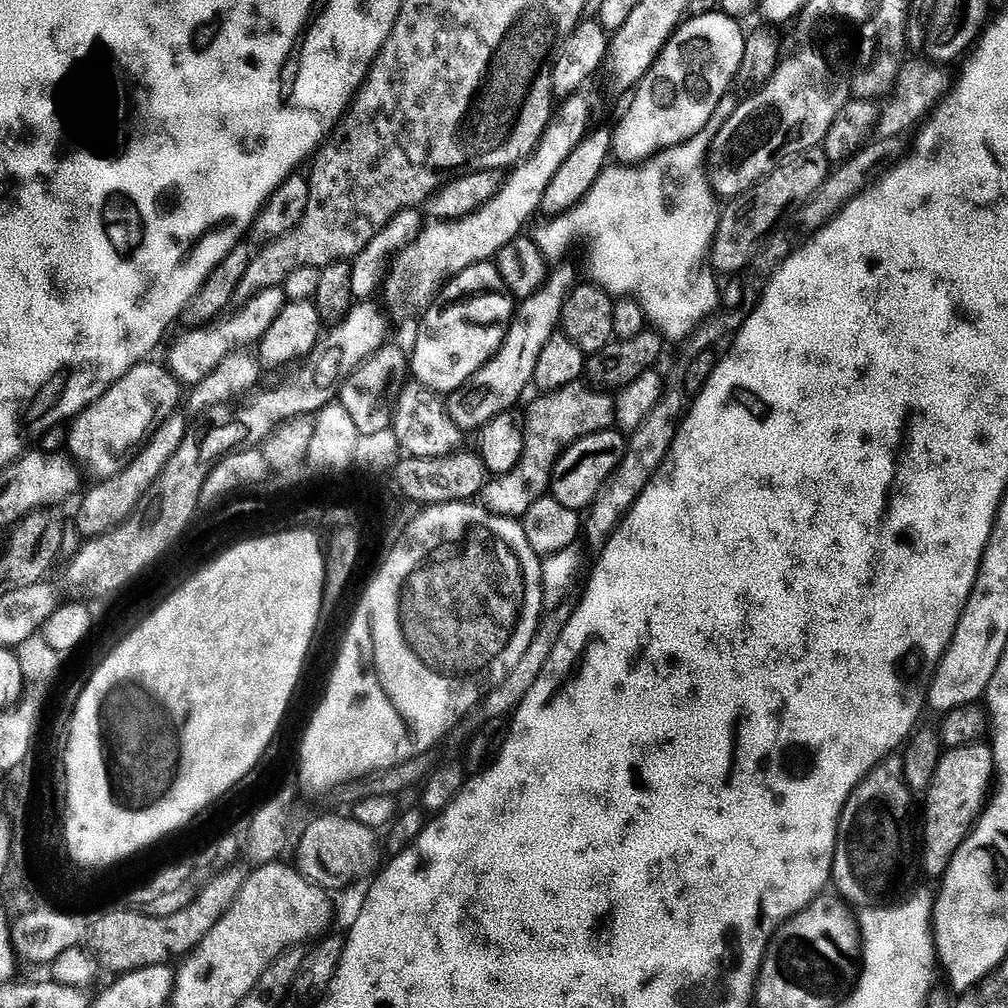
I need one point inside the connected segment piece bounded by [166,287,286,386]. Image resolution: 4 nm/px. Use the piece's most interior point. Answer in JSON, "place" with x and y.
{"place":[198,353]}

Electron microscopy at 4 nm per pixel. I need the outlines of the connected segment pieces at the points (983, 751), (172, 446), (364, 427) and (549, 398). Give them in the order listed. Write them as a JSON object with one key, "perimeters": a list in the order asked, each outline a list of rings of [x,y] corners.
{"perimeters":[[[[973,742],[962,748],[947,749],[941,755],[940,765],[932,776],[930,787],[927,789],[928,809],[924,812],[924,828],[922,824],[922,868],[935,878],[943,877],[944,869],[952,861],[952,856],[964,845],[964,839],[972,831],[977,820],[980,819],[990,800],[990,789],[994,784],[994,767],[992,749],[987,743]]],[[[174,418],[165,421],[124,472],[98,485],[87,494],[76,520],[76,526],[83,539],[97,539],[126,522],[134,514],[132,512],[143,492],[149,487],[151,489],[159,481],[166,467],[171,465],[183,447],[181,444],[184,434],[177,422]]],[[[385,346],[365,361],[343,381],[339,403],[344,405],[361,437],[378,434],[393,427],[393,409],[405,391],[404,383],[410,380],[410,356],[400,348]]],[[[570,383],[545,395],[528,412],[528,425],[523,425],[524,448],[558,448],[562,452],[575,440],[609,431],[616,423],[616,400],[607,391],[595,390],[587,383]]]]}

